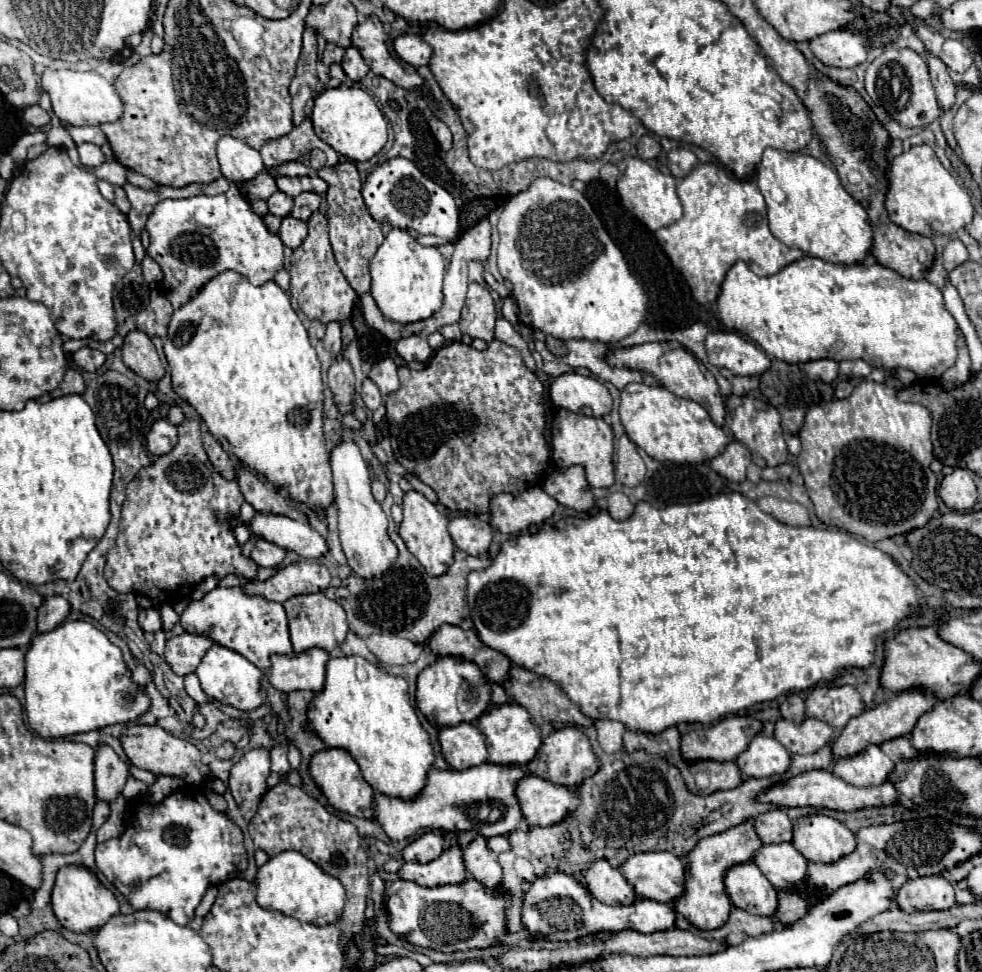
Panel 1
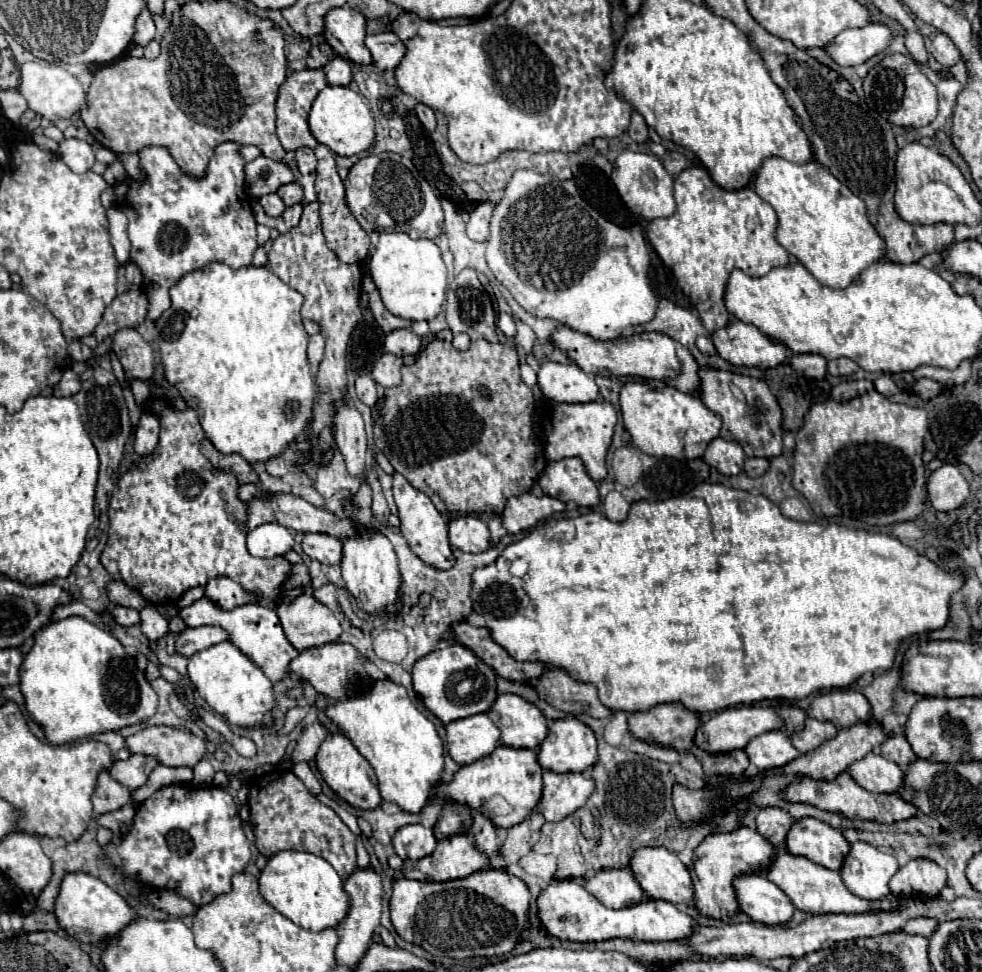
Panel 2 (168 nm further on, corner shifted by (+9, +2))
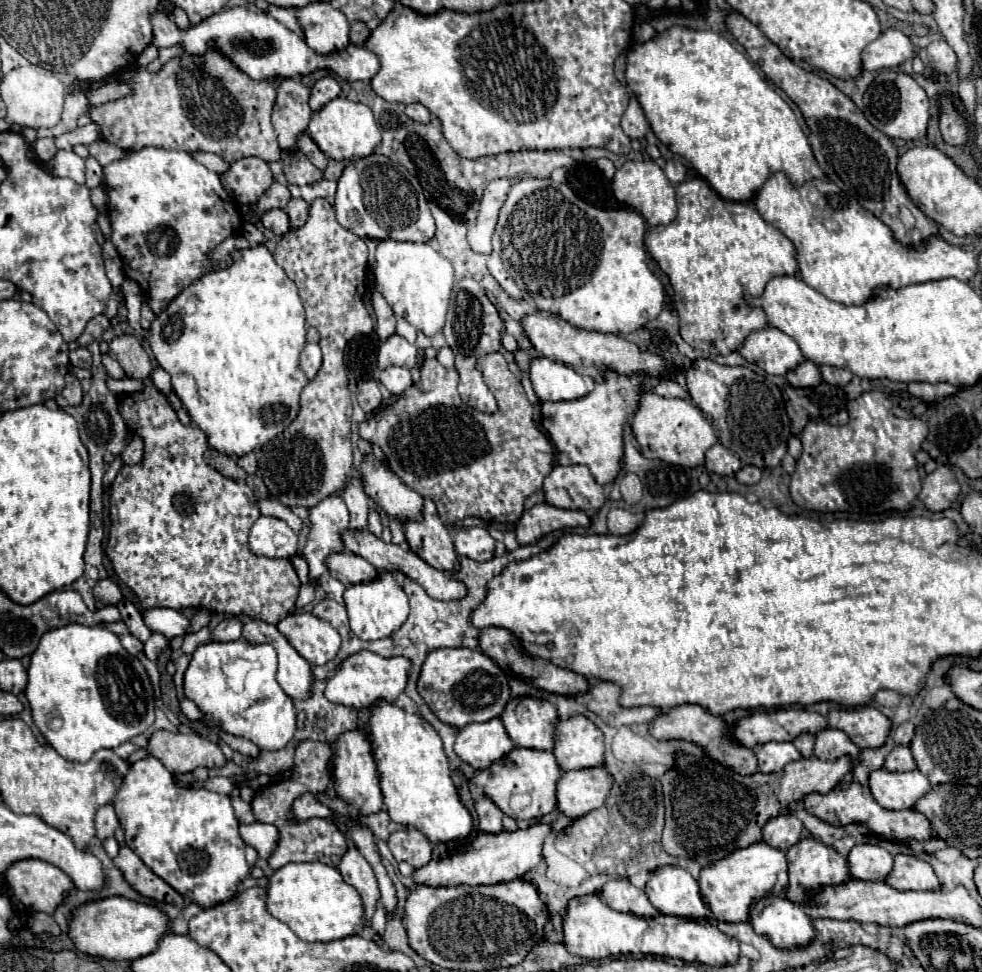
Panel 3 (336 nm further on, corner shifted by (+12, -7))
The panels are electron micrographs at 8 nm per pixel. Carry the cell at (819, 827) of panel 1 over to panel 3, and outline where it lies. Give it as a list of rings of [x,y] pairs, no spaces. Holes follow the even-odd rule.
[[[801,839],[795,847],[787,851],[789,859],[789,887],[785,897],[793,903],[805,903],[811,899],[811,893],[819,891],[821,887],[831,887],[831,885],[841,885],[851,879],[847,859],[841,857],[835,849],[827,847],[819,839]]]

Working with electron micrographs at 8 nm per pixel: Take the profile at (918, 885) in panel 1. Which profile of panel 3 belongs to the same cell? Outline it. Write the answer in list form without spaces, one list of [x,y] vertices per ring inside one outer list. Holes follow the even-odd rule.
[[[895,855],[893,871],[887,875],[885,883],[897,891],[933,891],[939,889],[939,879],[933,867],[913,855]]]

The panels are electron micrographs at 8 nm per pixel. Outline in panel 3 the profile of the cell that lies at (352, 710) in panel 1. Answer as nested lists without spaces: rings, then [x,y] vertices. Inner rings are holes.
[[[377,701],[367,731],[375,745],[373,755],[389,817],[399,825],[419,829],[431,843],[467,839],[473,833],[473,817],[457,795],[443,741],[429,721],[403,711],[395,703]]]

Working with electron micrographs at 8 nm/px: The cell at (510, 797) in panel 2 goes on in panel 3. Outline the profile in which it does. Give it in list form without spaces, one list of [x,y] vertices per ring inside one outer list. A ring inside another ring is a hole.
[[[515,747],[501,761],[495,761],[489,769],[479,771],[475,775],[475,783],[483,787],[485,795],[491,797],[503,809],[505,815],[529,821],[549,815],[557,807],[555,787],[559,777],[561,777],[561,767],[557,765],[557,759],[551,751]]]

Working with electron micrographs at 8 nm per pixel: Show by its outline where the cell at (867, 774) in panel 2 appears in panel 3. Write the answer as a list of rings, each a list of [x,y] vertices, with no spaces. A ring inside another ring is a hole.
[[[887,769],[873,771],[869,787],[875,801],[885,809],[913,809],[915,803],[933,789],[929,779],[917,769],[909,773],[891,773]]]

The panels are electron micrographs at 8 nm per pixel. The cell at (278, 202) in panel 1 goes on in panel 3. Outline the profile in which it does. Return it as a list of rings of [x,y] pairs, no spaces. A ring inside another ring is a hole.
[[[271,209],[271,211],[267,211],[261,217],[261,223],[263,223],[265,229],[273,231],[275,235],[285,235],[291,229],[289,217],[287,217],[287,213],[283,209]]]

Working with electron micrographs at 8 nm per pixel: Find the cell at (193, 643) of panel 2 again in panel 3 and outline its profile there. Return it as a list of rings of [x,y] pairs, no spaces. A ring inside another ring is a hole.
[[[229,615],[229,617],[221,619],[221,623],[215,627],[211,639],[215,639],[215,641],[235,641],[235,639],[241,639],[241,633],[243,633],[243,619]]]

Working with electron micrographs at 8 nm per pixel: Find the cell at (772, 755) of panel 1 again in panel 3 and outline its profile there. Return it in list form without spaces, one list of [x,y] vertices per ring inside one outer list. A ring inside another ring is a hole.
[[[769,741],[763,745],[755,745],[753,751],[759,759],[759,771],[761,773],[781,771],[789,761],[797,761],[801,757],[801,753],[795,749],[793,743]]]

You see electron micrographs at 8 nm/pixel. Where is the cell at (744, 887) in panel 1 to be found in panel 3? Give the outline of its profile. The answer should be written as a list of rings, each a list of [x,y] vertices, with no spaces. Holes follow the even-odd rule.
[[[765,897],[751,907],[749,923],[777,949],[809,947],[817,939],[813,919],[785,897]]]

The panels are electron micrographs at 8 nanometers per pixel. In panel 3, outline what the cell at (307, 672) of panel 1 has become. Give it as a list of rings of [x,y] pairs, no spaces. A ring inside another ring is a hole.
[[[359,651],[351,657],[347,657],[329,677],[325,697],[333,703],[365,709],[375,705],[379,699],[395,703],[397,697],[405,691],[407,679],[409,679],[411,661],[407,657],[381,657],[371,651]]]

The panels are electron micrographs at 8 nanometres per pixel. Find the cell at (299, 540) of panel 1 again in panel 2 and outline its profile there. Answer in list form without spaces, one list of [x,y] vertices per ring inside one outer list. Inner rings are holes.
[[[302,534],[302,550],[320,564],[338,564],[342,558],[342,542],[328,534]]]

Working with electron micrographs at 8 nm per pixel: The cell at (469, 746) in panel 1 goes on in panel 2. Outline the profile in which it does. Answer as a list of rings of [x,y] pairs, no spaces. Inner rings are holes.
[[[486,714],[468,716],[446,724],[446,746],[452,760],[460,766],[484,758],[498,746],[500,730]]]

